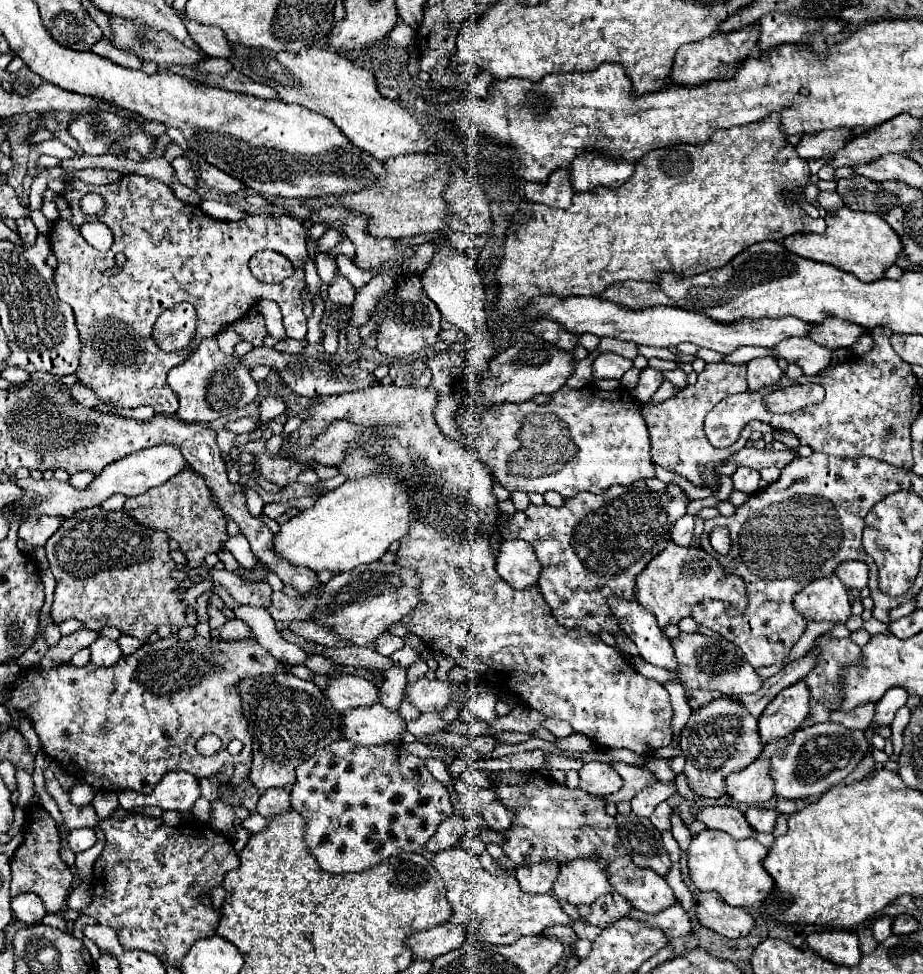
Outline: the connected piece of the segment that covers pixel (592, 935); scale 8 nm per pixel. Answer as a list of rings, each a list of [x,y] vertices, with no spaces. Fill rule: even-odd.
[[[561,902],[561,908],[569,914],[569,918],[571,918],[571,928],[577,932],[579,939],[594,941],[595,938],[599,936],[601,928],[597,928],[597,926],[593,926],[593,924],[585,924],[585,922],[581,920],[579,910],[577,910],[576,906],[571,906],[571,904],[567,904],[567,902]]]

